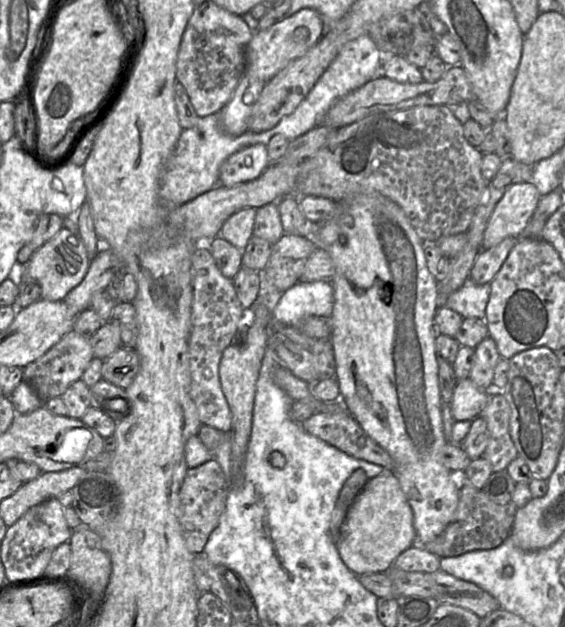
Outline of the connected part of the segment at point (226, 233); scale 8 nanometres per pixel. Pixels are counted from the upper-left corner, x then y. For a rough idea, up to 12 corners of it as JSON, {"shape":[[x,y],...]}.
{"shape":[[243,208],[219,234],[243,251],[253,236],[255,208]]}

